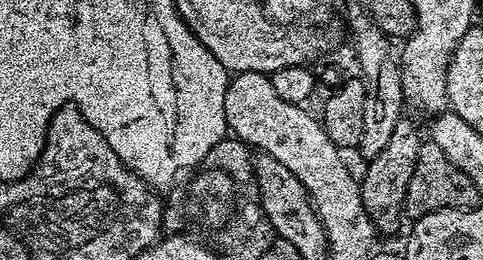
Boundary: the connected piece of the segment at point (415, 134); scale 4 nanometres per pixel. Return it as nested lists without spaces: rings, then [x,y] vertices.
[[[400,119],[392,128],[391,139],[384,145],[383,151],[367,161],[365,174],[360,174],[363,207],[378,234],[393,233],[403,222],[407,183],[411,183],[411,175],[415,175],[415,159],[419,159],[422,140],[422,130],[420,133],[407,119]]]

